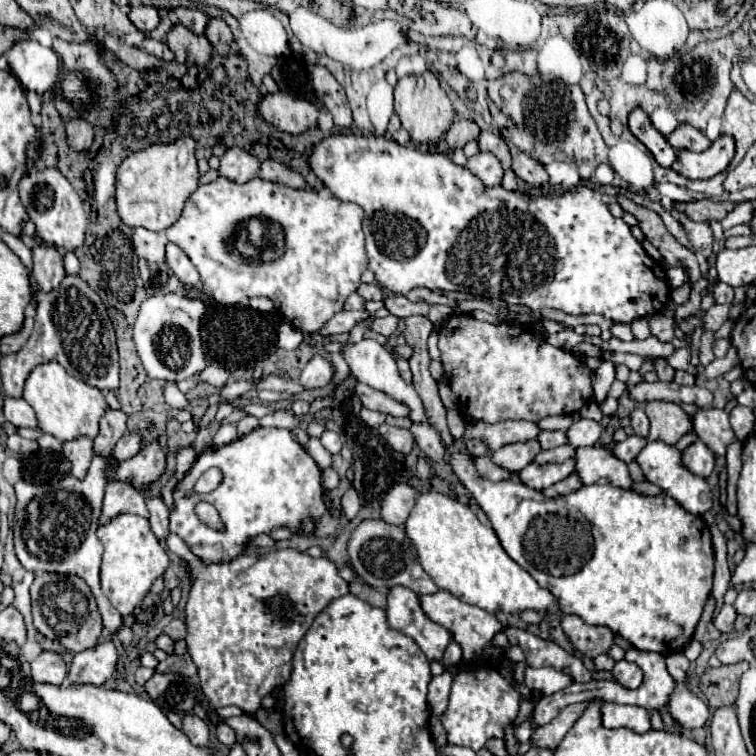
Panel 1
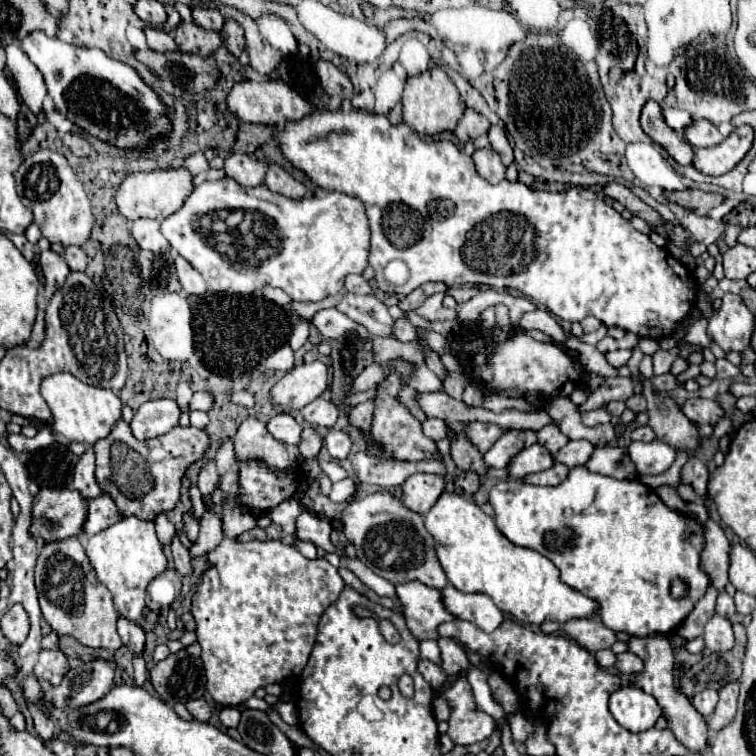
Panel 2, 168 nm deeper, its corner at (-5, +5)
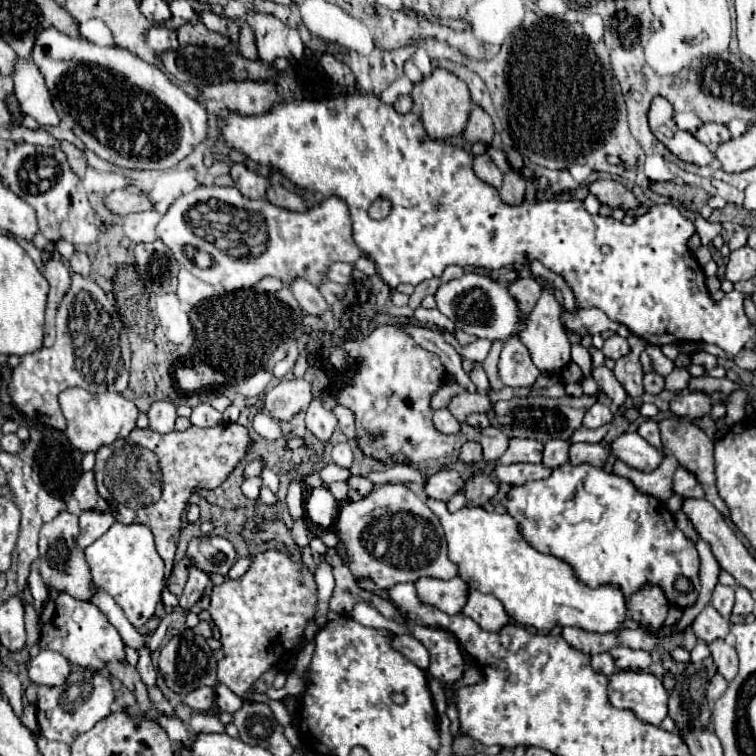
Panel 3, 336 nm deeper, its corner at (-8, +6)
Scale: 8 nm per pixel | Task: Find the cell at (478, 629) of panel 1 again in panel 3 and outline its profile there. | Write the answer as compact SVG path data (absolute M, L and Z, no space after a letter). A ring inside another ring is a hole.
M475 589L467 591L467 603L463 607L463 613L487 631L499 631L503 625L509 623L509 615L503 609L503 603L497 597L479 593Z

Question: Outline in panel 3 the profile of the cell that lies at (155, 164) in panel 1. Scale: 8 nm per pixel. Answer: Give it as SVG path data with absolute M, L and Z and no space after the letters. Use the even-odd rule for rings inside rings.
M117 189L107 197L107 207L109 207L109 211L113 211L117 215L127 215L127 213L133 213L133 211L155 209L157 205L151 199L147 199L141 191Z

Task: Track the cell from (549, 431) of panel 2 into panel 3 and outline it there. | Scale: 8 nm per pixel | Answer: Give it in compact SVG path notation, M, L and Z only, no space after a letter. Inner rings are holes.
M559 439L547 441L545 451L543 451L543 465L555 469L567 463L567 455L569 455L567 451L569 451L569 441L559 441Z

